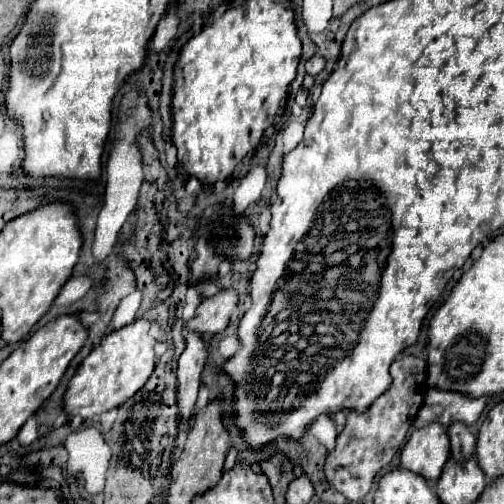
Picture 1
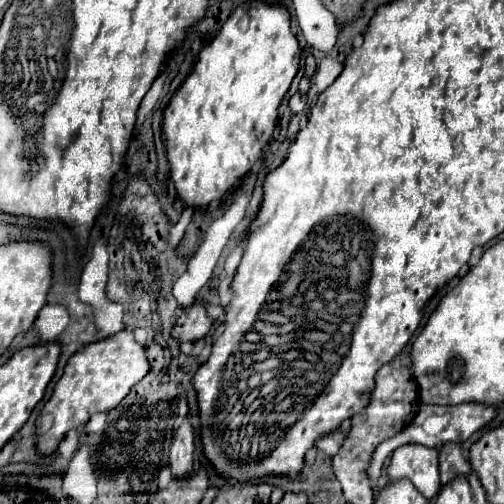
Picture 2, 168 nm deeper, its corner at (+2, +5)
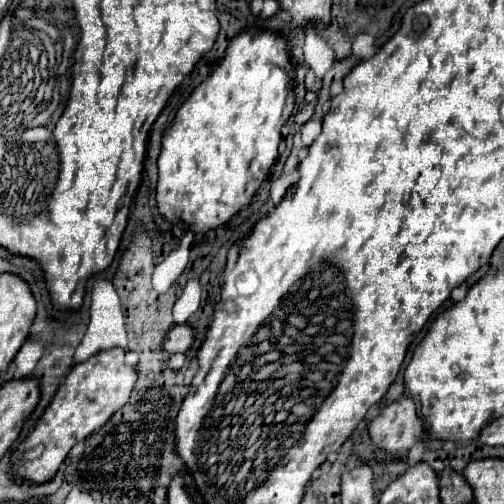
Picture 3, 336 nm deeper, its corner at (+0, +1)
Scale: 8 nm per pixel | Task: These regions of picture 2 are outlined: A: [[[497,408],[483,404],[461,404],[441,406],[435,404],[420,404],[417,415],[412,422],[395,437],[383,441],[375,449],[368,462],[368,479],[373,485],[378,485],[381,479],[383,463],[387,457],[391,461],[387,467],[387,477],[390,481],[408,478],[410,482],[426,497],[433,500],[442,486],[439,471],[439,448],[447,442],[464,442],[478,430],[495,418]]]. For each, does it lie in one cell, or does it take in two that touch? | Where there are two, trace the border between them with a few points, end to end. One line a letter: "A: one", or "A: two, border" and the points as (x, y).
A: two, border (438, 448), (418, 443), (406, 443), (398, 446), (391, 456)

